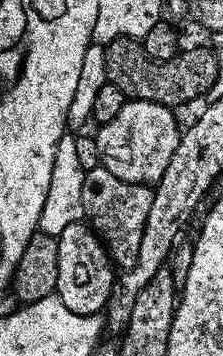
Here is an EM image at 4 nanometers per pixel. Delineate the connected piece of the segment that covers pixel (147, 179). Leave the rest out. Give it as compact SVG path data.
M142 99L126 101L116 117L96 128L100 166L123 181L156 185L181 140L182 128L177 127L177 119L173 115L176 115L174 108L164 107L162 103Z

